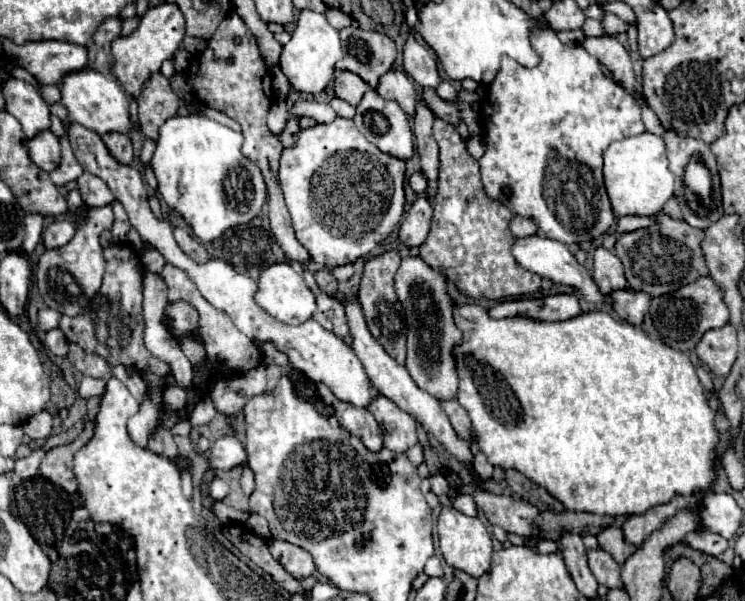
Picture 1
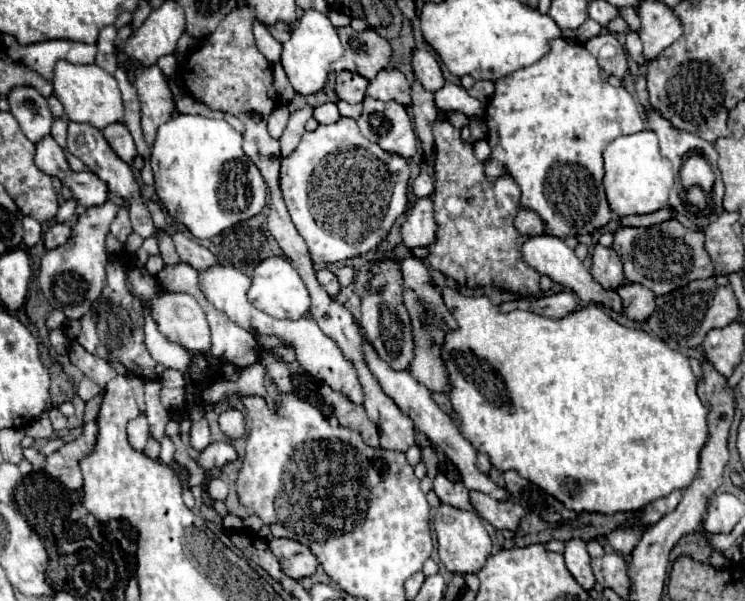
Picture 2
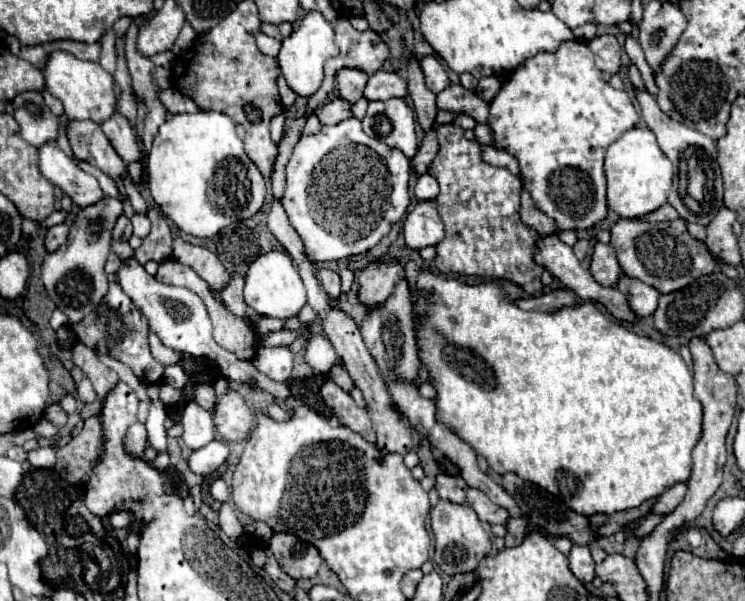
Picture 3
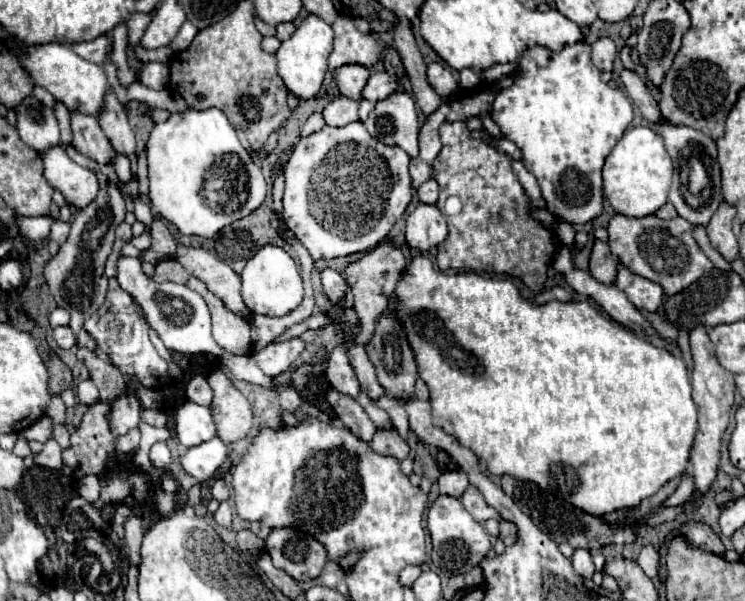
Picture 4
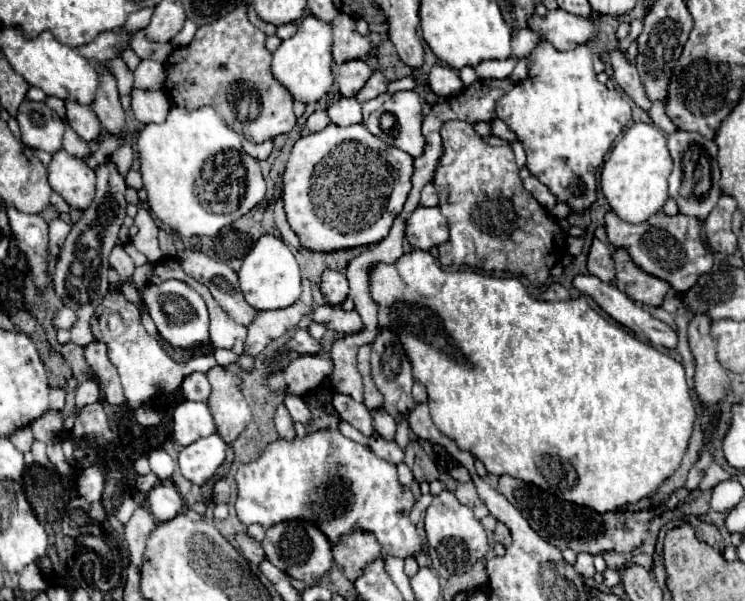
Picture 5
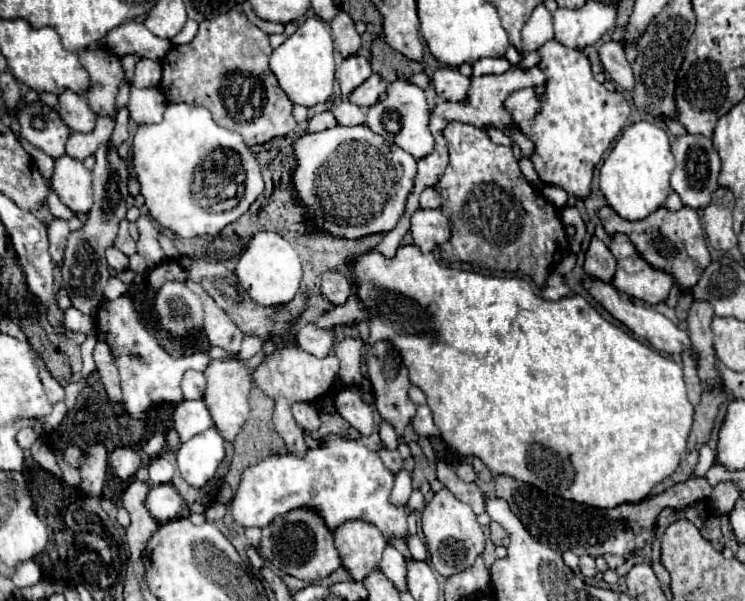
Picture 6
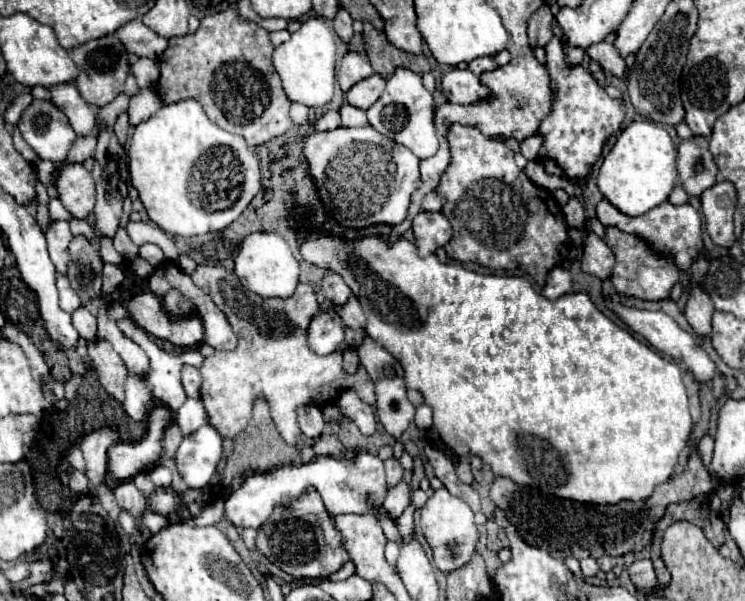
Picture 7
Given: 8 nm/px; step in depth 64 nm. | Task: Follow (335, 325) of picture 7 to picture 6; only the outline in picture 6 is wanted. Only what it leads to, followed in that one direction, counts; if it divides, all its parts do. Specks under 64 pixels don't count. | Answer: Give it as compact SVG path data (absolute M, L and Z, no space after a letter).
M306 324L304 328L300 328L300 332L296 336L296 346L318 356L318 358L328 356L332 346L334 346L332 332L330 330L318 330L318 328L314 328L314 324Z

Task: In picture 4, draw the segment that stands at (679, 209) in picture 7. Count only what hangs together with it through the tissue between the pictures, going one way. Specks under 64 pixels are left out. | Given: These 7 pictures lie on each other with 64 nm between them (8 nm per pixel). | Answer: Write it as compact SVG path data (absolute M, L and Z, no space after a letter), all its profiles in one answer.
M616 214L608 226L608 244L612 254L630 272L652 280L664 288L664 294L676 294L712 270L712 262L700 250L692 236L692 224L680 216L666 222L656 216L626 218Z

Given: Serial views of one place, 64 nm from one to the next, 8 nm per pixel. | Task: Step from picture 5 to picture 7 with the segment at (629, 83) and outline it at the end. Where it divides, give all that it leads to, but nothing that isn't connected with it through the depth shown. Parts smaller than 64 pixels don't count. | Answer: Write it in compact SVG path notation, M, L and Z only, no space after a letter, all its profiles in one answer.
M598 42L594 46L589 46L585 52L593 59L600 62L606 74L616 76L618 80L628 80L628 66L620 52L610 44L610 42Z

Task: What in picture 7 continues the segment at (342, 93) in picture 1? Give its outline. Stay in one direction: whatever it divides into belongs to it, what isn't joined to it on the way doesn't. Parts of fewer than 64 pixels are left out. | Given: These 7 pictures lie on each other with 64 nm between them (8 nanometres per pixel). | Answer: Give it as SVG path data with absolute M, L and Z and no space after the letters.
M348 52L336 70L336 78L338 78L342 92L348 92L354 84L358 84L360 80L364 80L372 74L374 74L374 70L364 52Z

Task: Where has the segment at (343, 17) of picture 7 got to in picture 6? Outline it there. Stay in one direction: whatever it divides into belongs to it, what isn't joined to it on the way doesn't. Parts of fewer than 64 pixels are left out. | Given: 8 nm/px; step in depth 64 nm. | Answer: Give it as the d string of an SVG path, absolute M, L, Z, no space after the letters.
M338 12L336 18L330 22L330 26L332 26L336 50L340 52L342 58L348 58L348 56L354 56L360 52L362 38L354 28L354 20L346 12Z

